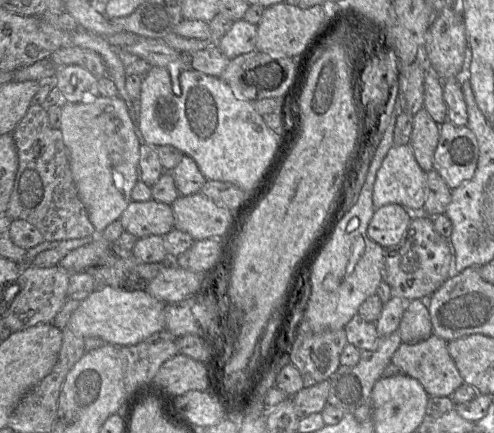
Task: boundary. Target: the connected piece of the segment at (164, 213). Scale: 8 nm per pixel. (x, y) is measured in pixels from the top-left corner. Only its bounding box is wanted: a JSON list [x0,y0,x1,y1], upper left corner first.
[119,201,175,238]

